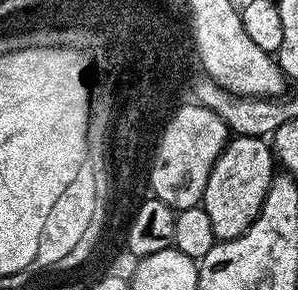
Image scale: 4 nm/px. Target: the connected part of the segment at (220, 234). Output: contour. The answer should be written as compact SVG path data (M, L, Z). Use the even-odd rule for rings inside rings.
M233 136L218 155L206 183L202 208L210 215L217 241L233 241L260 214L274 176L274 150L265 138Z

